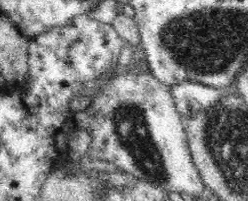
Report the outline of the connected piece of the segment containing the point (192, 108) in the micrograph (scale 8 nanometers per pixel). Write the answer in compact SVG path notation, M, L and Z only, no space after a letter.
M183 81L171 89L177 111L185 120L201 111L207 111L226 95L221 88L213 88L197 81Z

